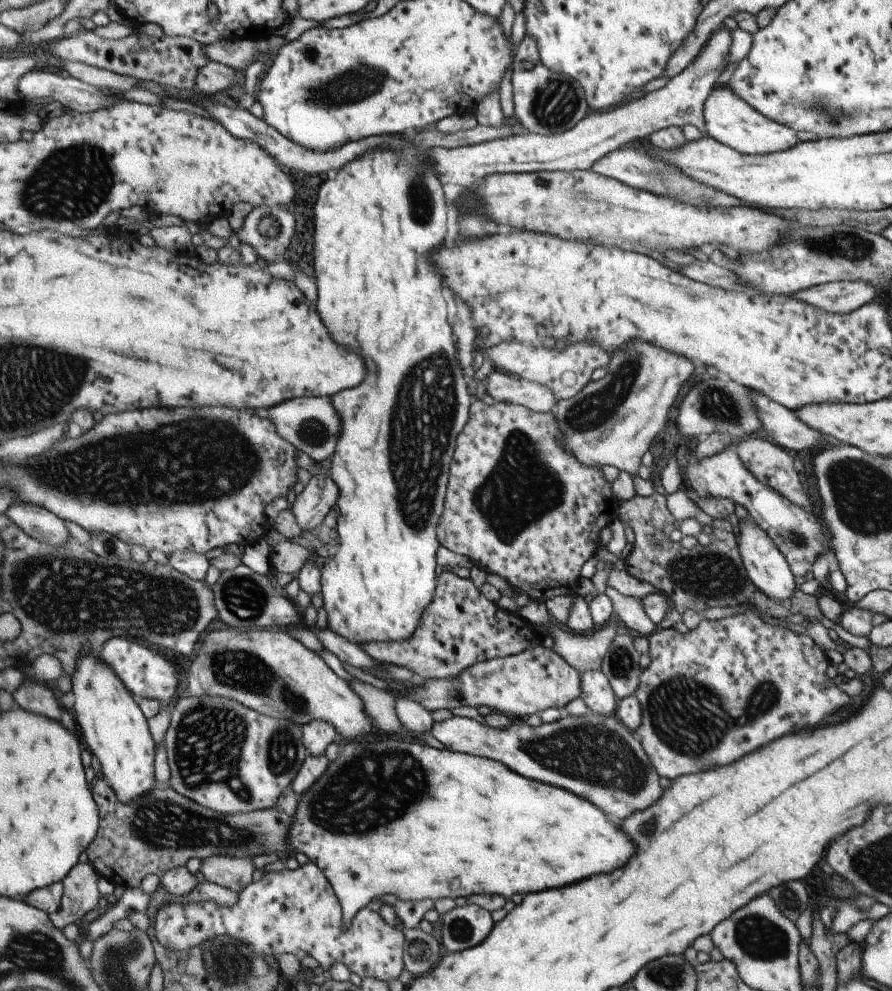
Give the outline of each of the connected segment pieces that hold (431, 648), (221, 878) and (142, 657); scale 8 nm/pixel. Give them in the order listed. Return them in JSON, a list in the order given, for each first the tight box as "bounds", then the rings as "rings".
[{"bounds":[359,570,538,680],"rings":[[[445,570],[436,577],[431,602],[423,609],[411,636],[386,643],[361,643],[359,648],[377,663],[391,663],[412,670],[417,680],[457,677],[460,672],[479,661],[517,654],[538,642],[533,625],[517,612],[500,609],[479,593],[470,579],[460,578],[452,570]]]},{"bounds":[199,855,253,892],"rings":[[[213,855],[201,860],[199,872],[206,881],[238,892],[251,882],[253,863],[249,857]]]},{"bounds":[97,637,177,704],"rings":[[[111,637],[103,643],[97,654],[104,663],[113,669],[123,686],[126,686],[126,689],[132,694],[135,702],[152,699],[161,704],[167,704],[176,693],[177,672],[175,666],[164,655],[153,652],[149,647],[143,646],[141,642],[128,638]]]}]

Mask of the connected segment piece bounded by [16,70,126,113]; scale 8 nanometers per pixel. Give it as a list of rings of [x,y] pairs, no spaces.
[[[27,71],[18,82],[17,92],[18,98],[27,103],[33,98],[53,98],[60,102],[65,110],[77,111],[80,113],[92,113],[101,109],[114,107],[117,103],[125,102],[117,93],[85,84],[80,80],[75,80],[72,76],[58,76],[49,72]]]

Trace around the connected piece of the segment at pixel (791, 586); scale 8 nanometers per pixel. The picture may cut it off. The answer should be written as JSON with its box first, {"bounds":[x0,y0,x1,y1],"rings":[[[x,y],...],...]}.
{"bounds":[736,521,795,602],"rings":[[[752,521],[738,522],[738,533],[736,535],[736,547],[738,548],[747,578],[765,596],[770,599],[785,602],[795,590],[794,574],[791,572],[787,561],[783,558],[782,552],[776,544],[767,536],[760,526]]]}

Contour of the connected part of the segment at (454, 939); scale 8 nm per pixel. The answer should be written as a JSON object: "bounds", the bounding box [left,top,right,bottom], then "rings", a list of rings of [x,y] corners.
{"bounds":[440,904,493,952],"rings":[[[475,904],[454,907],[440,918],[440,944],[443,950],[449,952],[459,952],[479,944],[493,928],[493,920],[489,912]]]}

